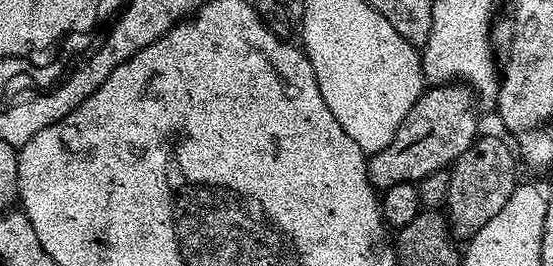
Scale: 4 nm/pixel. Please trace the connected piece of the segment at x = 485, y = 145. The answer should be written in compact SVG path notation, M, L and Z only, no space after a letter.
M476 136L475 142L450 166L451 182L445 216L456 238L474 237L476 231L485 227L485 223L489 223L489 219L493 219L493 215L497 215L497 211L501 211L501 207L509 203L509 195L513 195L517 184L517 153L508 145L499 137Z

